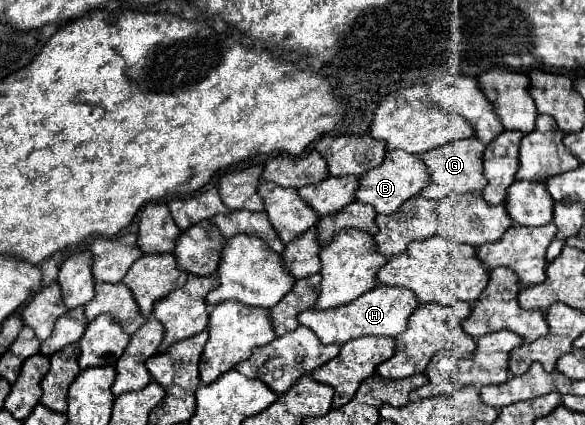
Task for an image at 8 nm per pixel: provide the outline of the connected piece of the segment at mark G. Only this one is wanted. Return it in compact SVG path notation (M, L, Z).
M475 136L467 138L467 140L457 140L457 142L449 142L443 144L435 150L429 150L425 154L421 154L423 164L427 166L429 172L429 182L427 186L421 190L419 196L427 198L427 200L441 200L449 194L467 194L467 192L481 192L487 184L485 176L483 176L483 168L481 168L481 154L485 150L485 144L479 142Z

